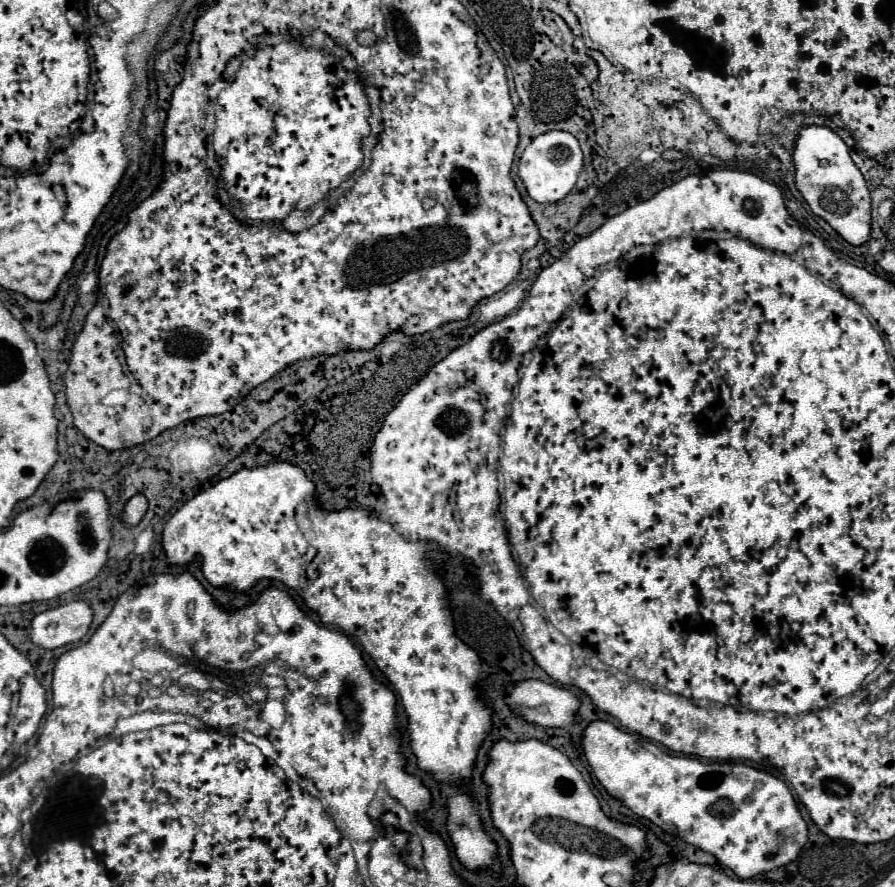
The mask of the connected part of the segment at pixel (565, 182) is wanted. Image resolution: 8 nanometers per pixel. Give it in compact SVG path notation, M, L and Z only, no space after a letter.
M548 131L538 135L522 153L518 161L518 177L522 179L528 195L538 203L556 203L564 199L574 187L582 171L582 151L574 135L566 131Z

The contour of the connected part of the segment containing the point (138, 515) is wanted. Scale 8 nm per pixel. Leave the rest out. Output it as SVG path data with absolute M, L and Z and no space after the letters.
M136 493L126 505L124 505L124 517L128 517L128 525L134 527L142 521L142 517L148 511L148 499L142 493Z

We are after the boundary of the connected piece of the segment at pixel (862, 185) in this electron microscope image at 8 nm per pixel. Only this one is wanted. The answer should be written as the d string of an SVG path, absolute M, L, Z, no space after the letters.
M824 125L802 127L794 143L796 189L814 215L822 217L848 243L862 245L870 239L870 193L860 169L852 163L846 143Z

